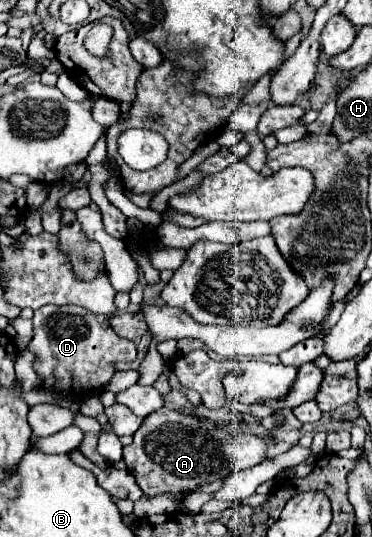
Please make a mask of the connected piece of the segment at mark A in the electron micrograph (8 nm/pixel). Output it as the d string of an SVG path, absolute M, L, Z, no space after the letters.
M169 407L149 413L133 435L133 443L123 447L123 461L127 463L129 473L133 473L143 493L151 497L161 493L185 497L197 485L225 479L231 473L259 465L265 459L265 441L253 435L245 423L235 419L223 427L211 419L183 415Z

